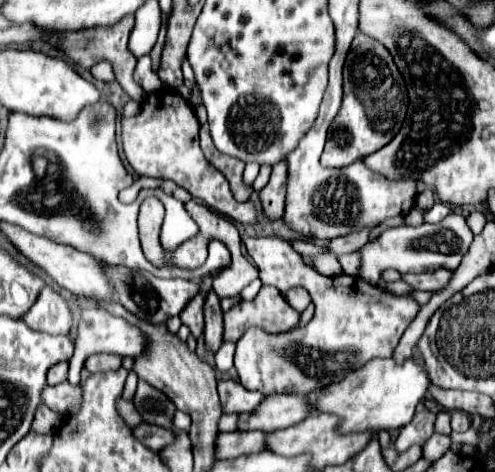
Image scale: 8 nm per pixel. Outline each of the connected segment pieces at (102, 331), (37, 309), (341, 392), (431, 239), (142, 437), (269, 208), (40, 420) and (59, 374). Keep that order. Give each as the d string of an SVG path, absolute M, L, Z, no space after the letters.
M89 307L81 313L81 321L79 321L79 333L75 339L75 353L71 357L71 367L69 367L69 383L71 385L79 385L81 379L81 367L85 363L85 359L93 353L115 353L121 357L139 357L147 351L149 347L149 337L133 323L125 321L123 317L117 317L113 313L109 313L103 307Z
M45 285L35 305L25 313L23 321L27 321L31 329L39 329L45 333L69 333L73 325L73 313L67 299L53 287Z
M413 355L405 359L405 363L389 359L371 359L355 373L349 373L343 381L335 385L327 385L323 391L311 395L311 403L317 411L335 413L343 419L343 431L355 433L363 429L401 429L411 421L417 403L429 391L429 375L423 363L419 363Z
M459 213L447 215L439 225L401 225L401 227L389 227L385 229L377 239L365 243L359 253L359 271L355 277L367 281L367 283L379 283L381 273L385 269L395 269L399 273L421 273L421 271L437 271L437 269L457 269L463 255L469 251L469 245L473 241L471 229L465 225L465 217Z
M141 423L141 425L137 425L135 429L133 429L133 433L135 433L135 437L143 443L143 445L147 445L149 449L153 449L153 451L161 451L161 449L165 449L167 445L171 445L171 443L175 443L175 439L177 439L177 433L173 431L173 429L163 429L163 427L159 427L159 425L149 425L149 423Z
M279 161L273 167L269 183L259 191L263 213L269 219L279 219L285 213L285 195L287 195L287 161Z
M39 405L33 419L33 429L39 429L39 433L55 433L55 427L59 427L59 421L61 421L61 415L57 411L51 411L45 405Z
M61 361L59 365L53 365L47 373L47 385L57 385L57 383L67 381L67 367L69 367L69 363L65 363L65 361Z

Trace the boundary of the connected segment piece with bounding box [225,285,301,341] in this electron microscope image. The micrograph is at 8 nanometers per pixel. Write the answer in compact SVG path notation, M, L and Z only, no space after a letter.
M263 285L253 301L239 301L225 311L225 339L237 341L249 327L263 327L273 333L287 331L299 325L299 317L277 287Z

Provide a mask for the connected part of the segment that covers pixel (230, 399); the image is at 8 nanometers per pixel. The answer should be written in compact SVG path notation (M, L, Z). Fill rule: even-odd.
M221 381L219 397L223 401L225 413L251 413L263 401L265 395L259 391L247 391L237 381Z

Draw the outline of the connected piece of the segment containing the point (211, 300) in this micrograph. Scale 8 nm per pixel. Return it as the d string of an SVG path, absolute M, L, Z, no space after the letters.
M211 291L205 301L205 345L217 353L223 343L223 311L219 307L219 297Z

